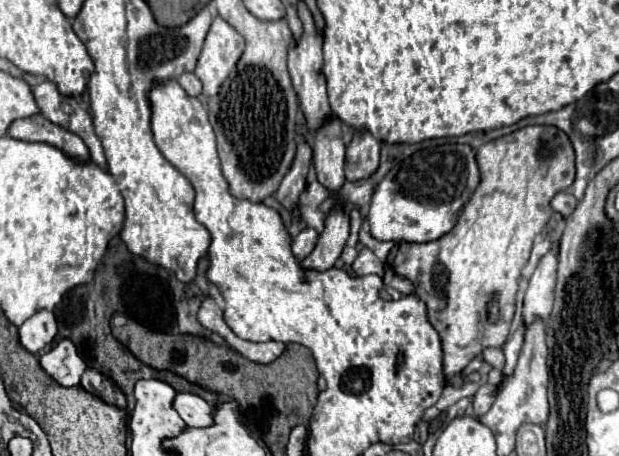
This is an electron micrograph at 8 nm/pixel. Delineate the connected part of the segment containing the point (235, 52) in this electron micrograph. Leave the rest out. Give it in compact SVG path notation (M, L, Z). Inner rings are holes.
M215 16L195 68L195 76L201 80L205 96L215 96L219 92L221 84L241 58L243 48L243 36L221 16Z

